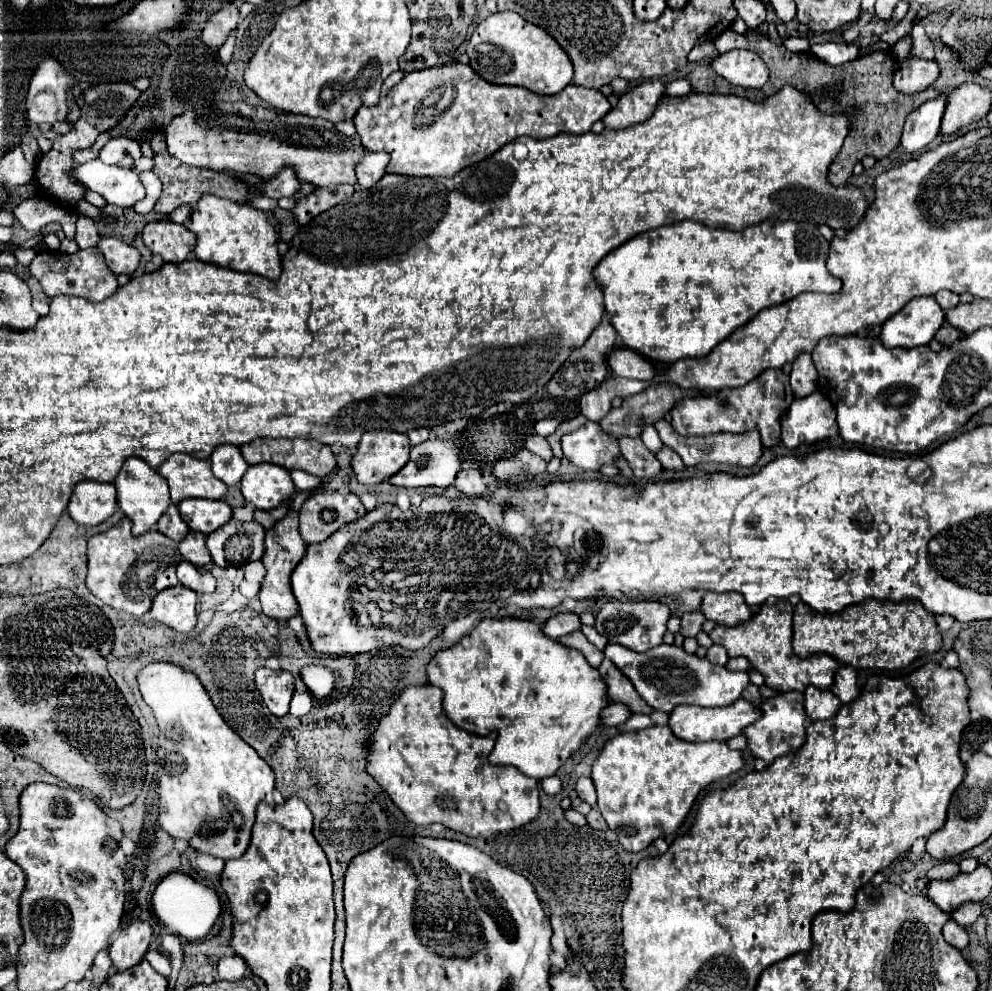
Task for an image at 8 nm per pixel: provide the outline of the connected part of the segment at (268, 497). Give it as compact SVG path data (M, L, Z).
M276 464L248 466L246 476L242 478L242 494L244 494L244 498L246 498L246 502L256 506L258 510L278 508L278 506L286 504L294 496L294 492L296 492L296 488L294 488L294 482L290 478L290 472L286 472L286 468L278 468Z

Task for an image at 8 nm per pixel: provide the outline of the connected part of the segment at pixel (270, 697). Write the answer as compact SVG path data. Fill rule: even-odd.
M258 668L256 670L256 688L260 690L264 704L274 716L286 716L288 704L294 694L294 676L284 670Z

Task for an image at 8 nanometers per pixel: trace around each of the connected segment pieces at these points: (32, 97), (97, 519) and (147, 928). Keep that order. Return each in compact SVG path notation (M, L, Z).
M46 58L40 62L34 72L28 96L26 96L26 112L28 120L34 124L54 124L66 118L66 90L76 86L76 80L62 70L62 66L54 58Z
M84 480L74 486L68 512L76 524L82 524L82 526L102 524L114 514L114 510L116 510L114 484Z
M134 920L130 926L122 928L118 938L108 948L114 968L118 972L124 972L136 966L144 958L150 940L152 940L152 926L148 922Z

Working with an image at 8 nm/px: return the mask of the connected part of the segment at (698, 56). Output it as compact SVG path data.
M704 42L704 44L698 44L692 48L692 52L688 54L688 60L712 60L716 58L720 52L716 50L716 46L712 42Z

